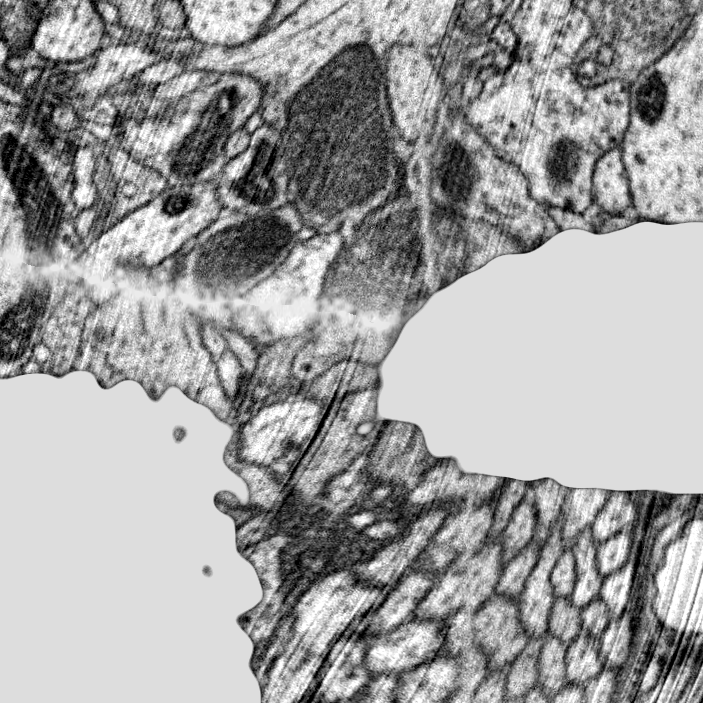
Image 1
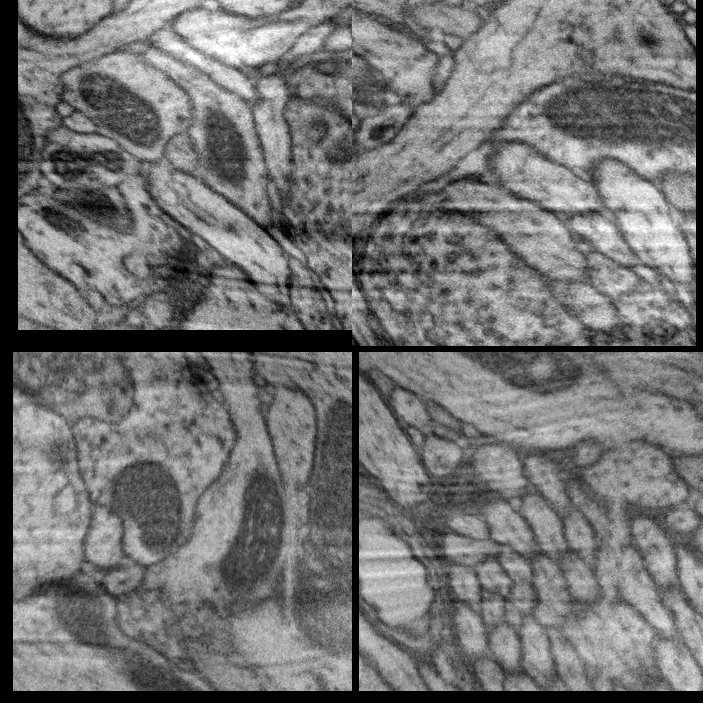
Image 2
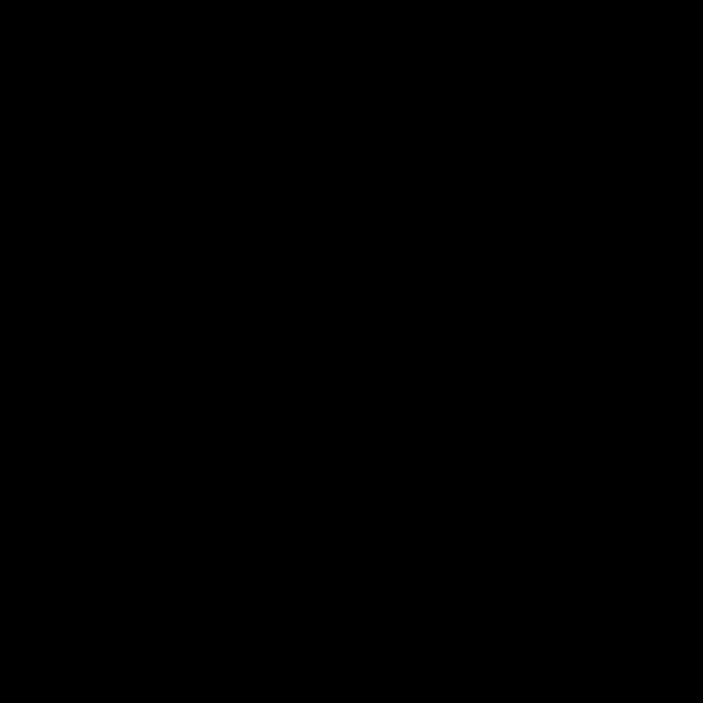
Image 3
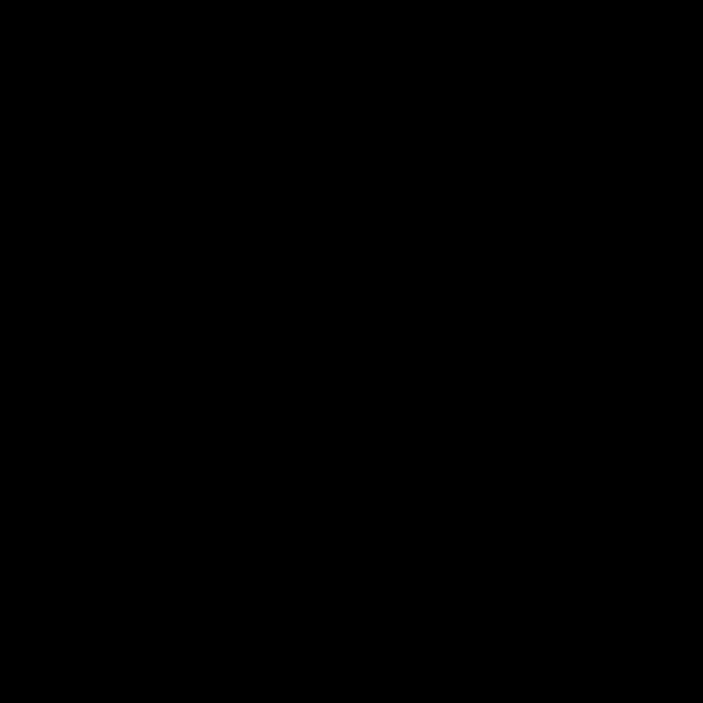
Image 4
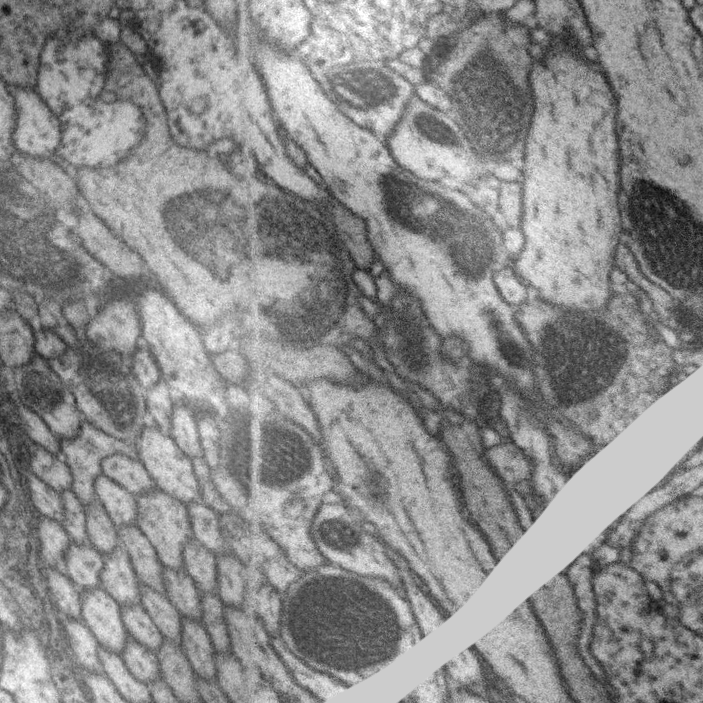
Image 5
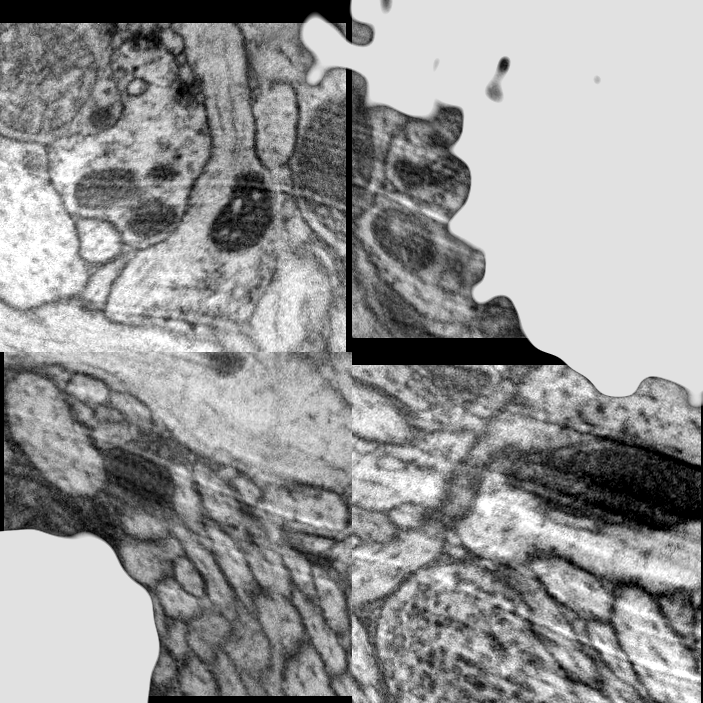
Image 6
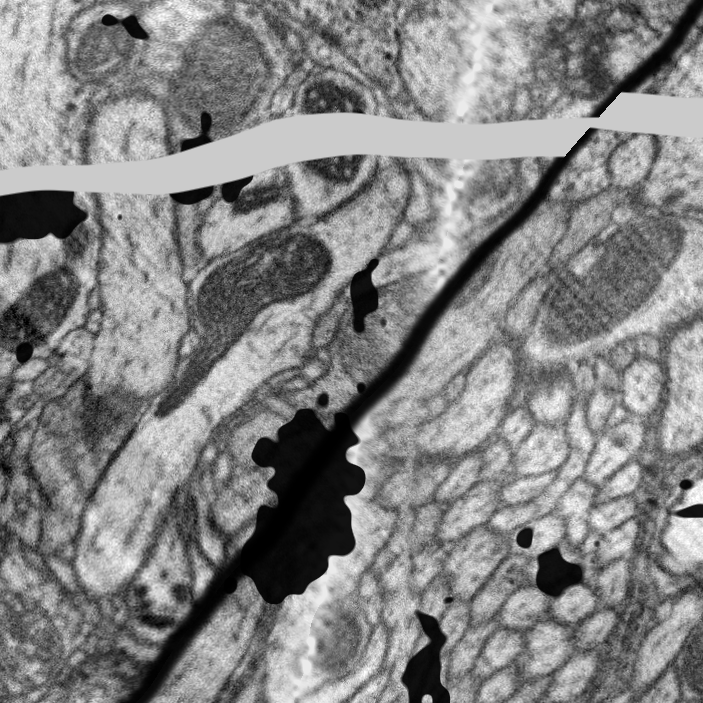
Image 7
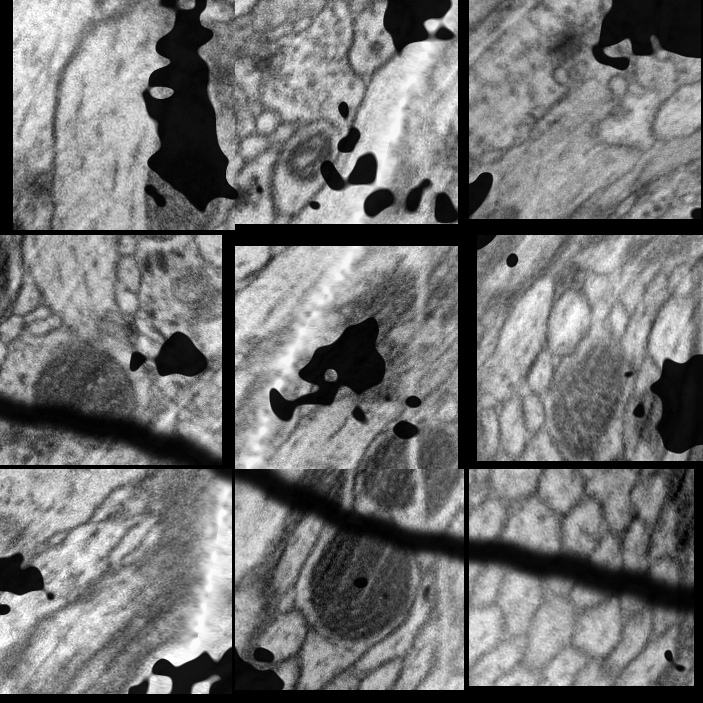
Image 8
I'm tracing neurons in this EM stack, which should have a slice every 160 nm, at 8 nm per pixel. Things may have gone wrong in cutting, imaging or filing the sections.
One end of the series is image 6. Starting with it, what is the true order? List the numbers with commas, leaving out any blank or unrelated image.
6, 2, 1, 7, 5, 8

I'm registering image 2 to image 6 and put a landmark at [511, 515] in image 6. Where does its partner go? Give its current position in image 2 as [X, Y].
[505, 142]

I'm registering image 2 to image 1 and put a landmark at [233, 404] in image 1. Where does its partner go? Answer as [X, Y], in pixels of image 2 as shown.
[477, 42]

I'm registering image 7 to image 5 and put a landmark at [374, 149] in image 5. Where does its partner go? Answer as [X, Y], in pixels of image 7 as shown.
[328, 214]

